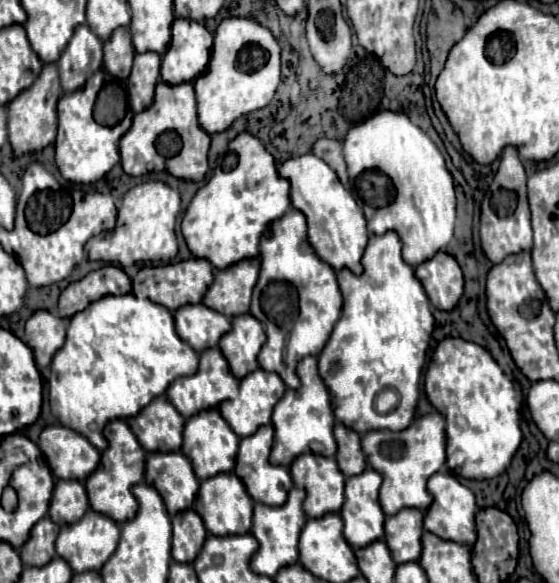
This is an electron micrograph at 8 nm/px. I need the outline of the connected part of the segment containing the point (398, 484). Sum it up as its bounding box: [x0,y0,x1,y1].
[364,413,446,515]

